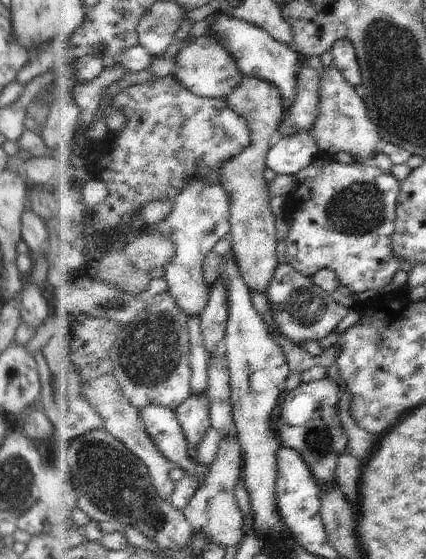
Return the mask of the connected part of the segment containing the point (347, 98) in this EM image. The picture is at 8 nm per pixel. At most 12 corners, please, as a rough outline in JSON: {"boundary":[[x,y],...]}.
{"boundary":[[323,69],[313,127],[322,154],[360,161],[385,142],[364,95]]}

